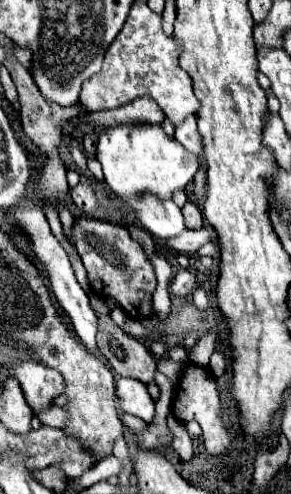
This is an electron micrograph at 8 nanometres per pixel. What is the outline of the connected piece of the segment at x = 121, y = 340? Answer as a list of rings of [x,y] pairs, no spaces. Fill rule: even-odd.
[[[108,315],[98,317],[98,349],[120,377],[134,377],[142,383],[154,381],[156,359],[134,337],[126,335]]]

